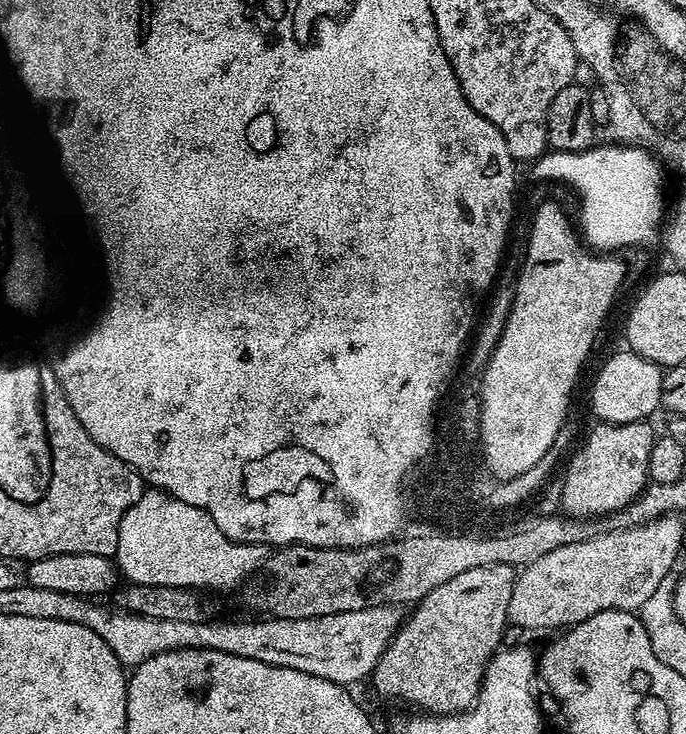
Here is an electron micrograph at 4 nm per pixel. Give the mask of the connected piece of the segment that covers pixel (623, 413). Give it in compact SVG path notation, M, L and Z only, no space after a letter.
M616 352L596 372L592 380L592 412L605 424L647 421L658 412L664 373L659 364L642 358L636 352Z

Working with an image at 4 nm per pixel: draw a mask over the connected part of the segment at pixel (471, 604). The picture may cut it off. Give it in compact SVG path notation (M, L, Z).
M510 564L478 566L474 570L465 570L463 574L457 574L454 578L450 578L450 582L442 582L442 586L434 586L434 590L430 590L430 594L426 594L426 598L422 598L415 607L409 611L413 611L409 616L407 613L406 619L401 623L400 629L396 631L394 638L388 643L386 650L378 658L376 668L372 671L370 677L370 685L372 684L373 690L384 700L401 700L404 704L413 704L413 706L416 707L413 709L419 710L424 714L450 716L454 712L464 712L468 708L473 707L476 703L476 696L479 694L480 687L484 681L484 675L488 669L488 664L505 643L504 627L509 627L510 624L508 618L510 594L514 594L517 575L517 569Z

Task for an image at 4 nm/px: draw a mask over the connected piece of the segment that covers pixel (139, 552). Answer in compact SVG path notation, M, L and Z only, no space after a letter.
M145 490L142 498L138 498L138 502L134 502L134 506L130 506L130 510L126 510L126 514L122 518L122 522L118 526L118 550L114 557L114 563L123 576L125 581L134 584L149 584L150 586L178 586L179 588L195 588L197 590L205 590L209 588L212 592L224 592L227 588L232 588L247 572L252 572L256 567L263 565L270 555L270 548L267 544L243 544L237 540L226 538L226 534L222 534L222 530L218 528L218 522L214 522L214 518L210 518L210 514L206 514L204 508L198 506L190 506L186 502L182 502L178 498L174 498L168 492L159 490Z

